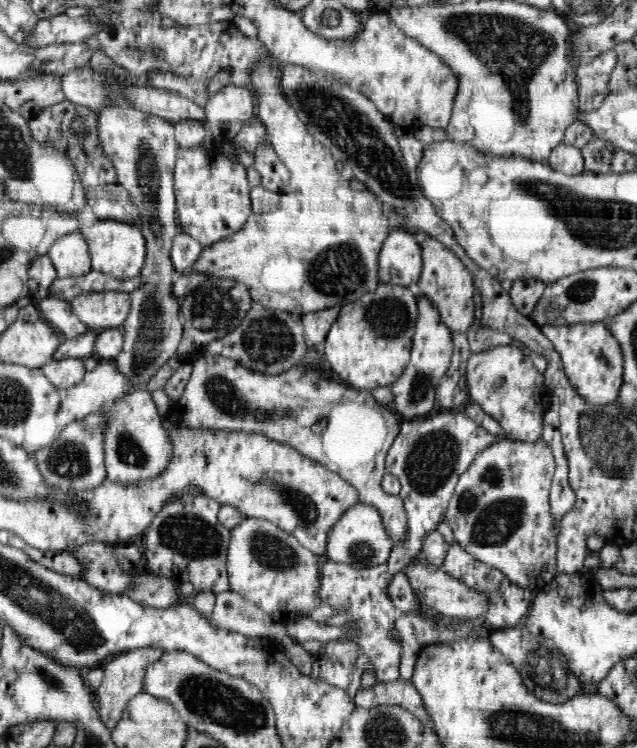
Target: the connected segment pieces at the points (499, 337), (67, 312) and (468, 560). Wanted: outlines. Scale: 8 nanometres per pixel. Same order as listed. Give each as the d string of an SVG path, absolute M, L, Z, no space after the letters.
M474 292L473 303L475 304L475 318L467 332L471 353L478 354L492 347L510 345L513 339L508 334L501 333L495 329L486 328L481 324L480 305L482 298L480 292Z
M45 296L40 302L40 312L62 338L78 338L90 330L75 316L71 303L61 301L59 297Z
M455 538L448 547L442 568L453 578L467 583L469 587L488 593L488 610L482 614L488 627L499 630L506 627L518 627L524 623L535 592L510 581L498 568L475 559Z

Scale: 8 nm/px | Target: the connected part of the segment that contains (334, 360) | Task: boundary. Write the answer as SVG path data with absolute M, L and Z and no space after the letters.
M380 283L376 290L362 295L358 301L338 308L338 319L322 344L327 369L353 389L371 391L378 386L390 386L410 361L419 316L418 302L417 295L408 287Z

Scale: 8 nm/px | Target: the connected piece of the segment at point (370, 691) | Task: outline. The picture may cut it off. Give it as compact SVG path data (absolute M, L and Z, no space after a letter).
M398 678L398 680L394 682L376 683L371 687L361 686L354 695L353 700L355 701L356 707L360 709L370 709L382 705L396 705L402 707L410 714L413 714L425 728L430 728L432 732L435 732L434 721L432 721L432 717L428 715L428 711L426 707L424 707L423 698L410 680Z

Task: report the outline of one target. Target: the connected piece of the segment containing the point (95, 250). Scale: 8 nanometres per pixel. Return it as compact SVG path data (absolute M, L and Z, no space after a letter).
M97 220L81 230L91 254L91 268L118 279L139 276L146 258L145 238L139 225L114 220Z

